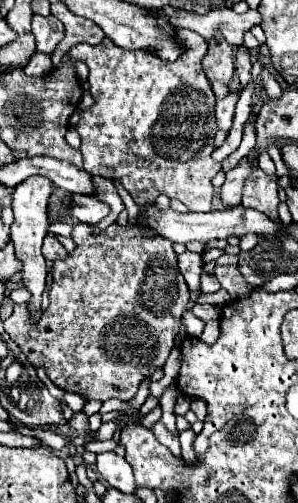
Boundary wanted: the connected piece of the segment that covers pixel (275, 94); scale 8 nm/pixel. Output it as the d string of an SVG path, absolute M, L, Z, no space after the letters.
M262 69L262 83L264 83L264 89L266 89L266 93L268 93L268 97L272 99L272 101L278 101L280 97L282 97L282 89L280 89L280 85L274 81L274 79L266 79L266 73L270 73L268 69Z

